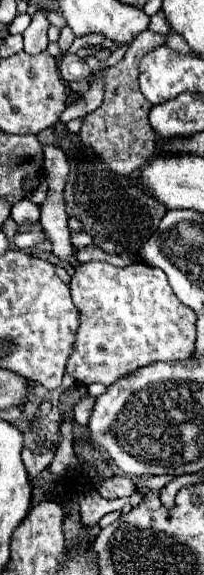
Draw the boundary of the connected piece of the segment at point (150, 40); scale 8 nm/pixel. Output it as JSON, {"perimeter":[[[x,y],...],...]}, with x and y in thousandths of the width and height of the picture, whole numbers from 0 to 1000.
{"perimeter":[[[750,52],[691,56],[613,90],[603,104],[544,118],[515,122],[515,170],[505,181],[417,202],[397,219],[397,240],[407,250],[436,250],[525,285],[554,299],[583,299],[603,306],[642,306],[652,296],[701,289],[770,257],[770,237],[721,209],[721,195],[740,191],[740,177],[691,163],[681,157],[681,104],[730,87],[809,77],[809,66],[789,59],[760,59]]]}

